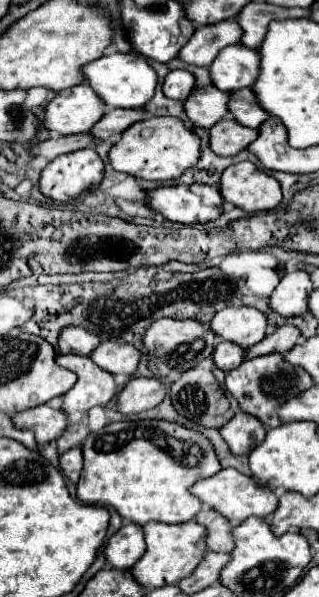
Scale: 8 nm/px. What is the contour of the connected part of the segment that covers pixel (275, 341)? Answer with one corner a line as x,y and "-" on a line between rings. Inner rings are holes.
281,325
273,333
269,333
265,339
261,339
257,345
249,347
245,351
245,359
253,359
259,355
269,355
269,353
287,353
293,349
293,345
299,341
301,333
293,325

